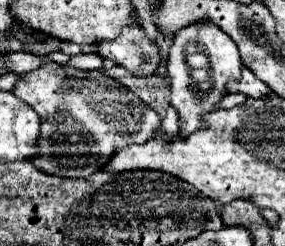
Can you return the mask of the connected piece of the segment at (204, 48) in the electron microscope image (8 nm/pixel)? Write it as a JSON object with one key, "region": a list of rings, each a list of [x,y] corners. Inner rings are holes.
{"region":[[[197,22],[197,24],[191,24],[177,32],[177,36],[169,48],[167,70],[169,70],[169,78],[171,78],[171,106],[179,114],[181,138],[187,138],[189,134],[193,134],[195,130],[199,130],[203,126],[201,116],[207,112],[213,112],[217,108],[217,102],[227,94],[227,82],[239,80],[241,68],[243,68],[243,62],[239,58],[239,50],[237,50],[235,42],[217,26],[207,24],[207,22]],[[193,54],[203,54],[207,58],[205,68],[191,66],[189,58]]]}

